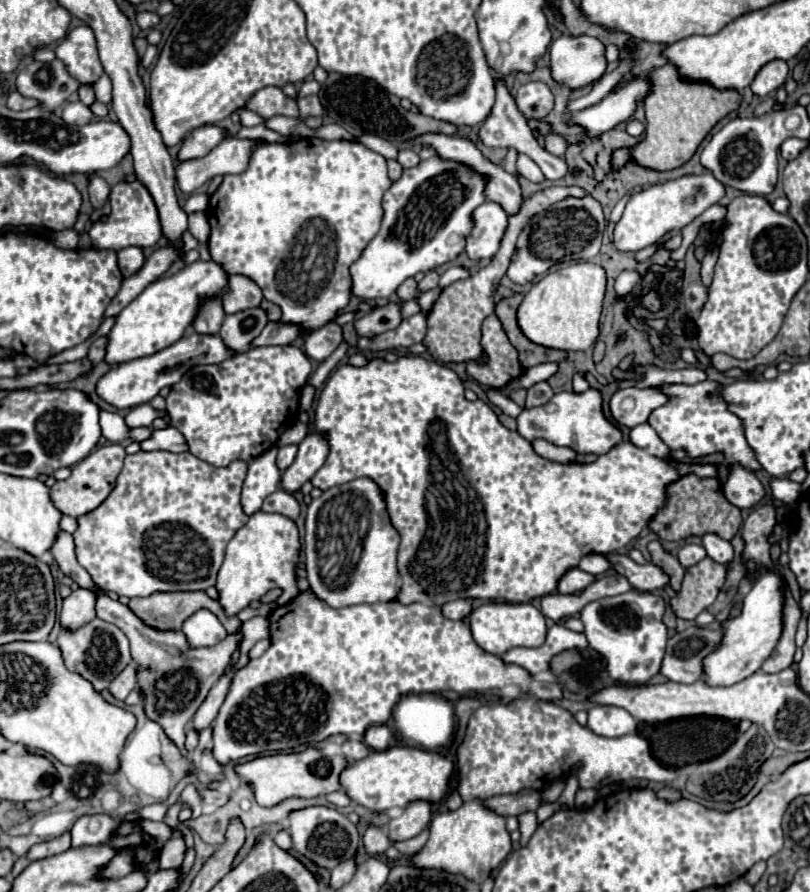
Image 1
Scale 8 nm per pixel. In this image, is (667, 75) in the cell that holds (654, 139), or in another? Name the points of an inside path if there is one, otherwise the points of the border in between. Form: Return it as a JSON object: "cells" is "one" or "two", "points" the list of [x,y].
{"cells":"one","points":[[665,113]]}

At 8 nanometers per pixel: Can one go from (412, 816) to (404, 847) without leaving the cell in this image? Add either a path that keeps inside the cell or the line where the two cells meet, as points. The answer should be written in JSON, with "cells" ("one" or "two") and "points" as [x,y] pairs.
{"cells":"two","points":[[394,844],[397,844],[401,841],[412,839],[413,837],[419,835],[421,831],[424,831],[426,828],[428,828]]}

